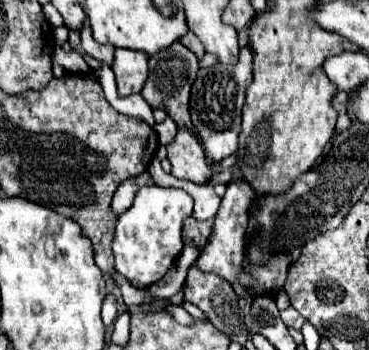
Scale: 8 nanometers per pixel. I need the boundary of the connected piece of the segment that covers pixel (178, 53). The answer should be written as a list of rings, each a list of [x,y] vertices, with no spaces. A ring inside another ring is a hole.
[[[173,43],[173,47],[167,47],[165,51],[159,51],[149,59],[149,79],[141,95],[151,105],[151,109],[163,109],[177,123],[179,129],[187,129],[201,143],[201,137],[197,135],[197,129],[193,127],[189,117],[189,91],[197,71],[199,71],[199,61],[193,55],[193,51],[189,51],[181,43]]]

